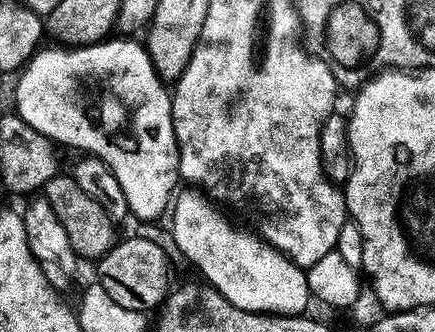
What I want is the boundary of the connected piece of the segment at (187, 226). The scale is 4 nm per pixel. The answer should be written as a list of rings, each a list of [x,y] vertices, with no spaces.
[[[183,187],[175,195],[168,221],[170,236],[179,254],[198,267],[202,275],[199,277],[205,283],[224,294],[224,298],[240,310],[279,316],[303,315],[312,304],[304,269],[253,231],[241,232],[233,228],[217,211],[221,212],[197,187]]]

